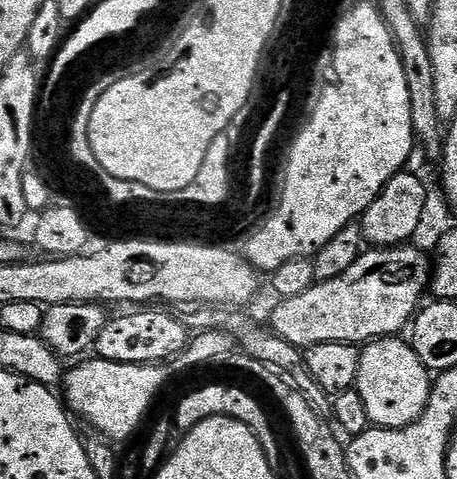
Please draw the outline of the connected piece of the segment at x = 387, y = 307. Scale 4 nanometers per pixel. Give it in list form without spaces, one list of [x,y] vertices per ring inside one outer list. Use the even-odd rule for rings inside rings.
[[[404,244],[402,246],[385,246],[382,248],[367,248],[357,260],[357,264],[353,264],[353,268],[349,268],[345,272],[341,272],[341,276],[337,276],[333,280],[325,280],[324,282],[316,282],[309,288],[309,292],[301,292],[301,296],[293,296],[292,298],[282,299],[278,303],[279,307],[271,314],[269,325],[275,331],[277,336],[281,336],[285,340],[289,340],[289,344],[306,348],[308,346],[316,346],[317,344],[325,344],[326,342],[350,342],[352,344],[366,344],[376,338],[389,338],[400,333],[399,329],[406,327],[408,323],[414,319],[417,311],[420,309],[421,303],[424,301],[423,290],[429,286],[429,258],[422,254],[415,247],[415,244]]]

